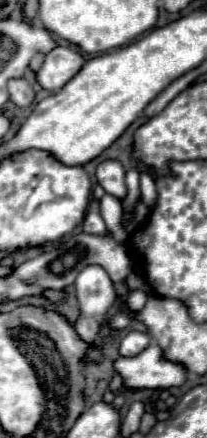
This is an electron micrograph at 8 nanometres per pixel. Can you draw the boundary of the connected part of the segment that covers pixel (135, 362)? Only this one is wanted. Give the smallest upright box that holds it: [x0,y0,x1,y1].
[114,340,186,388]

